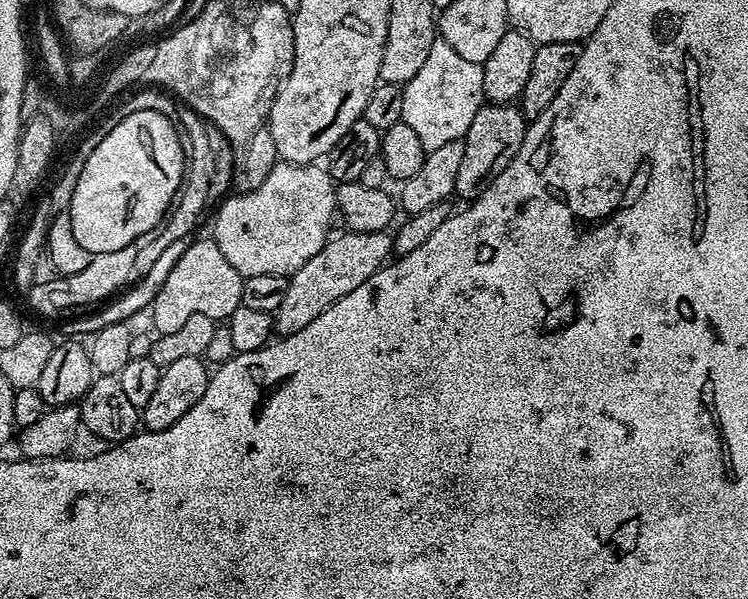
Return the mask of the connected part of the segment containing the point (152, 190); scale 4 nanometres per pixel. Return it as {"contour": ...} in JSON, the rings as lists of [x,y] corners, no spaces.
{"contour":[[[137,112],[117,121],[88,154],[70,202],[78,243],[91,253],[120,250],[154,230],[170,211],[184,173],[178,134],[166,117]]]}

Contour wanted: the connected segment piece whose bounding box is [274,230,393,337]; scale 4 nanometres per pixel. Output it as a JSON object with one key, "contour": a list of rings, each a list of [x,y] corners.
{"contour":[[[341,231],[341,236],[333,235],[303,266],[288,277],[286,294],[282,297],[282,306],[274,313],[274,332],[277,337],[298,334],[305,326],[310,326],[322,310],[334,306],[338,298],[346,298],[350,290],[362,286],[366,278],[373,276],[379,268],[389,263],[393,255],[393,233],[382,232],[350,232]]]}

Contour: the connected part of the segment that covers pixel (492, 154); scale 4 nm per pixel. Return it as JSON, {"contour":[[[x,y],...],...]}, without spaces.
{"contour":[[[484,103],[478,110],[478,114],[474,114],[474,122],[470,122],[470,130],[466,130],[463,138],[464,149],[462,163],[458,169],[455,195],[461,196],[464,202],[477,200],[486,190],[486,186],[490,186],[494,178],[498,178],[498,174],[502,174],[502,170],[510,166],[514,154],[518,154],[522,146],[525,131],[524,113],[515,103]]]}

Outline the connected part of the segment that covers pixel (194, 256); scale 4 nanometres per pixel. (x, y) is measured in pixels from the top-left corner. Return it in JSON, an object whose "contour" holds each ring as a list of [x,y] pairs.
{"contour":[[[193,239],[192,244],[187,247],[186,254],[174,262],[174,268],[162,283],[157,296],[150,305],[152,312],[151,327],[159,335],[171,334],[173,330],[179,330],[193,314],[206,314],[206,318],[217,322],[227,321],[234,310],[238,310],[242,304],[242,286],[244,277],[230,266],[226,254],[218,250],[215,239],[208,240]]]}

